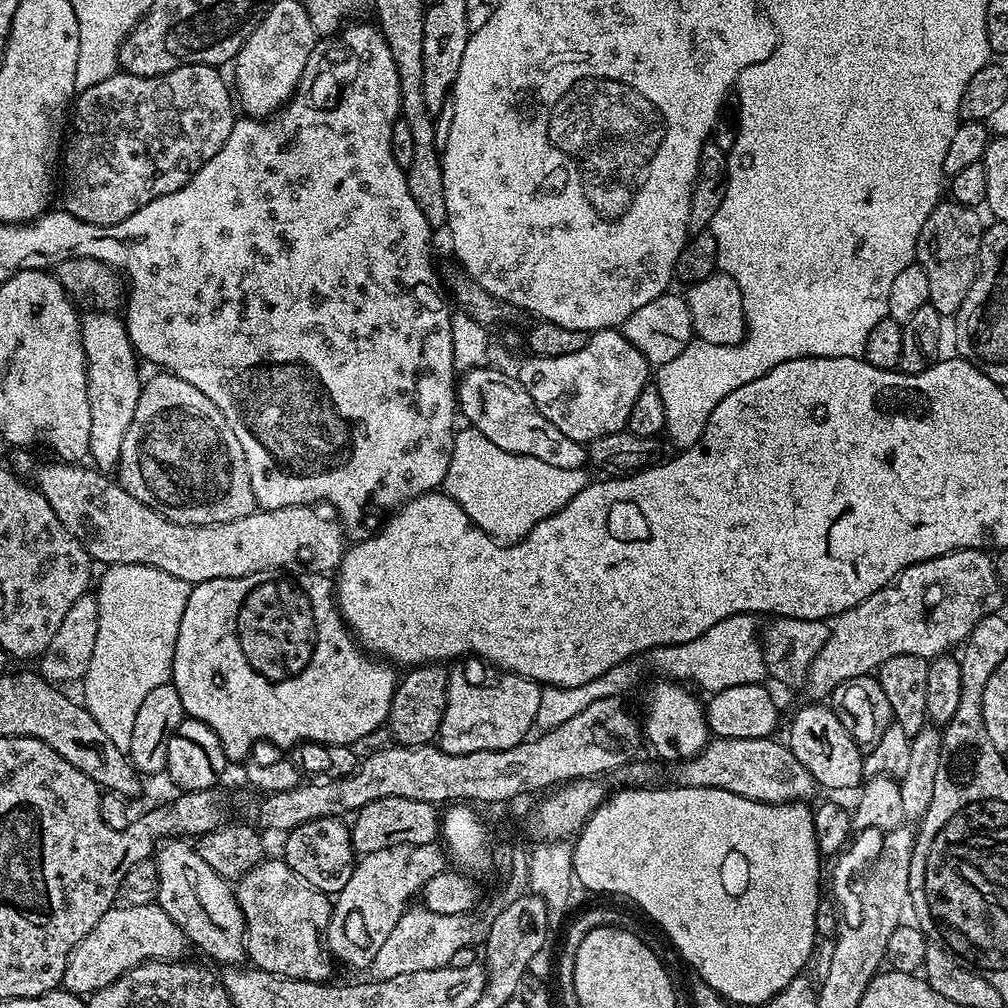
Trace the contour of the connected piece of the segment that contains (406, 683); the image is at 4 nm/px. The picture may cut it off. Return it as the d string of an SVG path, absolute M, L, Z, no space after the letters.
M443 663L422 664L405 671L402 679L396 685L396 693L390 704L390 714L386 721L387 731L392 731L392 736L397 745L405 748L417 748L423 744L432 744L440 735L442 718L446 710L446 698L448 697L448 674L449 669Z

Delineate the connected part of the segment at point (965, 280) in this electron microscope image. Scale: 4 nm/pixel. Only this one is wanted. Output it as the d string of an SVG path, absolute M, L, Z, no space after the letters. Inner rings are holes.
M951 198L941 199L923 223L918 236L916 262L922 266L929 279L929 303L945 318L959 311L976 277L981 240L986 227L980 214L977 209L962 206Z

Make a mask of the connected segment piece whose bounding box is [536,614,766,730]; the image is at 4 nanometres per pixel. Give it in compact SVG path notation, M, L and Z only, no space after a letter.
M752 614L722 618L722 622L710 626L706 634L698 634L698 638L690 638L690 642L651 648L639 658L623 660L618 666L606 670L606 674L594 678L594 682L569 688L559 688L553 684L541 687L542 699L538 704L536 728L547 730L554 726L562 726L566 718L574 718L574 714L586 710L586 706L598 702L600 698L623 697L627 688L632 688L639 682L644 668L657 672L655 675L660 678L669 678L677 682L693 680L697 689L705 688L705 693L708 694L730 690L730 686L761 683L765 679L766 669L764 645L758 628L756 632L756 620L757 617Z

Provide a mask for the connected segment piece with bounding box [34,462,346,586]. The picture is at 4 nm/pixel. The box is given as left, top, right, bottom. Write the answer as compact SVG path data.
M55 462L56 464L44 464L35 469L34 481L35 487L50 502L50 510L54 510L54 514L58 514L58 522L62 522L62 526L66 526L66 530L70 530L70 534L74 534L74 538L78 538L78 542L84 545L88 551L89 557L93 561L99 562L101 565L110 564L145 564L146 566L154 566L158 570L166 570L166 574L174 574L174 578L182 578L189 586L201 584L202 582L210 582L218 578L242 578L250 574L258 574L259 572L275 572L277 570L288 570L291 564L301 564L299 567L305 572L318 572L321 574L332 574L340 567L340 561L344 558L346 551L346 543L344 544L344 536L346 537L346 529L340 519L340 515L336 512L336 507L332 504L295 504L294 506L286 506L285 508L269 508L267 510L257 510L251 512L246 518L238 518L234 522L222 522L221 524L179 524L170 518L166 518L158 510L154 510L150 506L146 506L142 502L138 502L138 498L134 498L134 494L130 494L120 485L111 475L105 474L95 467L87 466L80 462Z

